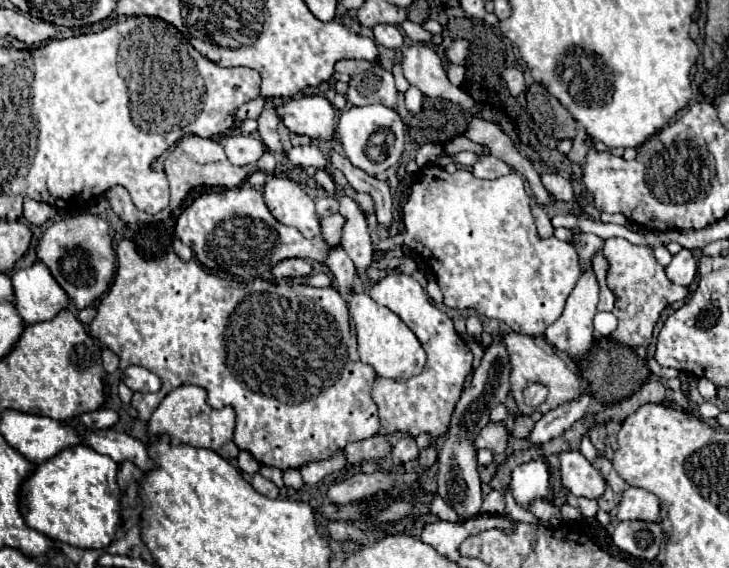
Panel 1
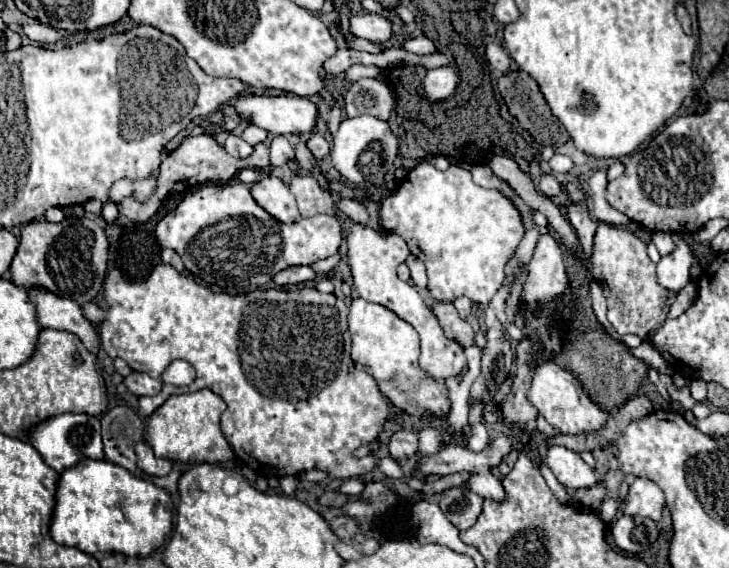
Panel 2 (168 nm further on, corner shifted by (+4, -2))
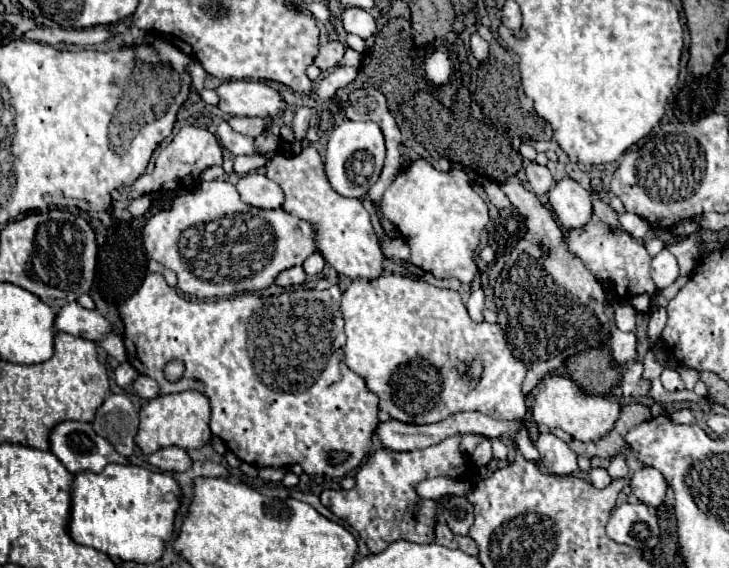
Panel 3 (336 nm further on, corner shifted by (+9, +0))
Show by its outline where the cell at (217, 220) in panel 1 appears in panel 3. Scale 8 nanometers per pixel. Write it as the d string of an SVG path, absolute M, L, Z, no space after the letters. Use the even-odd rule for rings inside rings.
M228 181L200 183L192 193L178 195L168 211L156 213L142 231L146 255L160 265L172 269L178 277L178 289L198 299L230 297L246 291L262 291L274 283L274 279L296 265L302 265L306 257L316 253L314 227L288 215L282 209L256 209L240 201L238 191Z

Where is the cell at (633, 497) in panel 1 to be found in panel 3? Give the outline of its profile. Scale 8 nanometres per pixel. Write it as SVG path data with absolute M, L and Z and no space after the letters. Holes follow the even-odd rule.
M644 467L640 471L636 471L630 479L630 487L632 493L646 505L654 505L658 507L664 501L666 495L666 479L664 475L654 469L654 467Z

